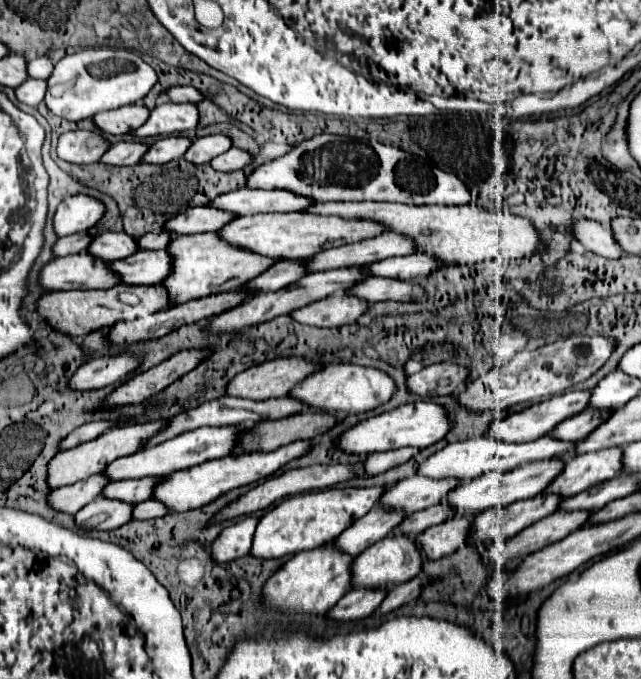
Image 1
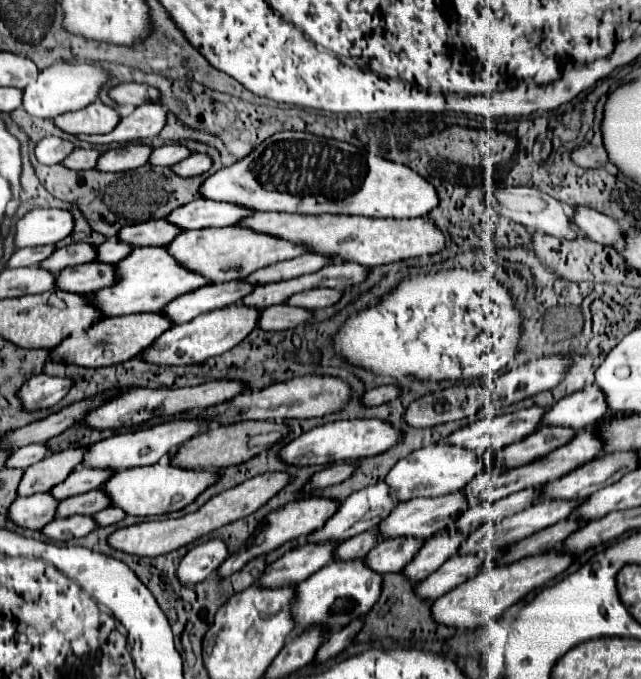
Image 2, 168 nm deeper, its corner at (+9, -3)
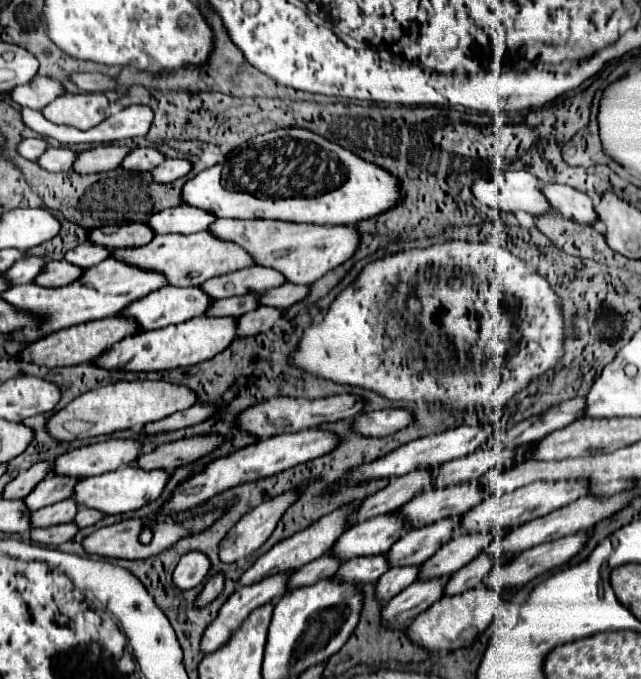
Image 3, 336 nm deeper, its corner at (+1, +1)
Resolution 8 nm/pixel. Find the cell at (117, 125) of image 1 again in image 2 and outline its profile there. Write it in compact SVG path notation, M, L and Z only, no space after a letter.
M91 102L81 110L57 116L53 122L67 134L107 134L117 126L119 114L111 106Z

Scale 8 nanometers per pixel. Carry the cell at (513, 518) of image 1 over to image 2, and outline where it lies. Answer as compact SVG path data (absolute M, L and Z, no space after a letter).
M449 532L429 538L421 546L417 556L405 566L403 570L405 576L409 576L415 582L421 582L429 574L433 574L445 560L449 560L465 538L467 538L465 534L449 534Z

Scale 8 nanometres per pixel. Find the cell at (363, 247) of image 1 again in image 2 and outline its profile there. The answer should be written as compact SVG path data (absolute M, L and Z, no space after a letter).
M303 254L285 262L277 262L273 266L261 268L253 274L249 274L249 278L243 278L247 284L251 286L263 286L263 284L271 284L271 282L281 282L281 280L291 280L303 274L311 274L321 270L325 264L329 264L329 258L323 258L319 254Z

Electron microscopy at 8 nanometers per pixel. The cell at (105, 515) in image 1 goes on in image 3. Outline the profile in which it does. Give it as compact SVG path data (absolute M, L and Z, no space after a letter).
M75 522L59 524L59 526L47 526L47 528L33 528L31 530L31 540L37 544L45 546L59 546L67 540L71 540L79 532Z

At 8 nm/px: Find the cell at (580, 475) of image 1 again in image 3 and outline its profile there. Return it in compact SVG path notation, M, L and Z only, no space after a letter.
M437 520L429 526L413 528L403 538L399 538L387 552L391 566L409 566L423 564L443 546L443 520Z

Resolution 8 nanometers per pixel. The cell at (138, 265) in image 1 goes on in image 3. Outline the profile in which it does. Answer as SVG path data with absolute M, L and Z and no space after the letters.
M65 260L59 262L49 262L49 266L45 266L45 270L37 276L37 284L47 286L47 288L59 288L59 286L67 286L69 282L75 282L77 278L81 278L85 270L79 266L73 266Z

